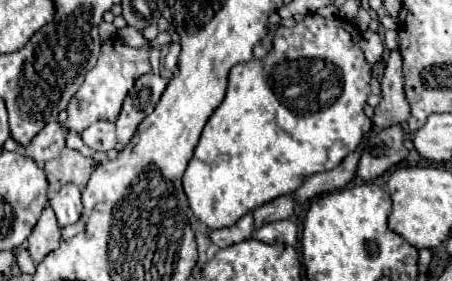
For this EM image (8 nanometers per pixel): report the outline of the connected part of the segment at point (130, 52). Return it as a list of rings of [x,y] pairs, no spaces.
[[[112,38],[106,40],[102,44],[102,52],[100,58],[94,66],[94,70],[90,70],[86,74],[84,84],[78,88],[78,92],[72,96],[66,112],[66,128],[72,132],[82,132],[84,128],[88,128],[88,124],[94,124],[98,120],[108,120],[108,122],[116,122],[122,102],[128,94],[128,90],[134,86],[134,80],[146,72],[150,72],[150,50],[148,48],[132,48],[128,44],[124,44],[120,38]]]

